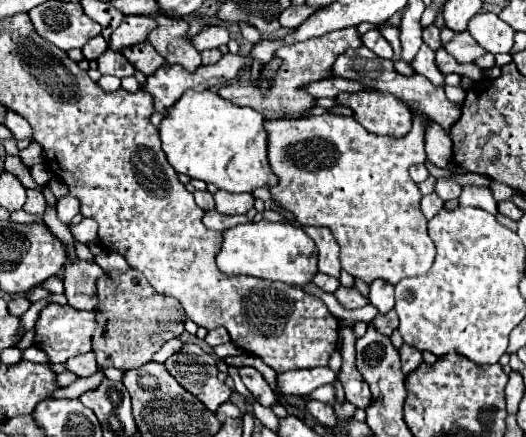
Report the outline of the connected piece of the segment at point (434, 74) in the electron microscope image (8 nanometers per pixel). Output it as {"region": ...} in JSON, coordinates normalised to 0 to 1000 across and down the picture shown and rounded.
{"region":[[[802,101],[802,110],[798,110],[798,119],[795,119],[795,133],[787,137],[787,151],[783,151],[795,169],[802,169],[802,174],[810,174],[821,192],[829,192],[829,197],[848,197],[848,188],[844,188],[844,169],[833,160],[833,151],[829,151],[829,142],[825,142],[825,114],[821,110],[814,110],[810,101]]]}

